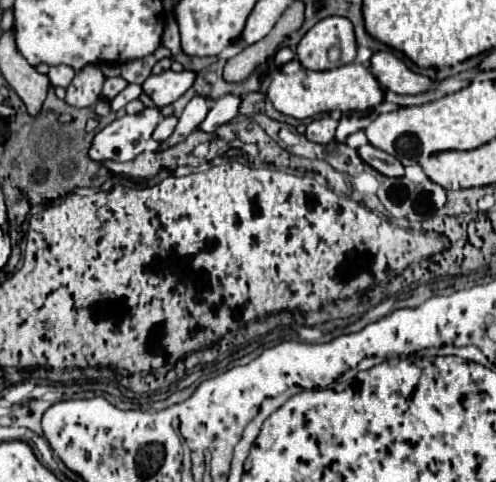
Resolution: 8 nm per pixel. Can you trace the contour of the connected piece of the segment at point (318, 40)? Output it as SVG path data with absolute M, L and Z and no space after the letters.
M329 16L319 20L299 42L297 58L309 70L331 70L333 64L327 60L331 46L341 48L339 64L351 64L357 56L353 24L343 16Z

